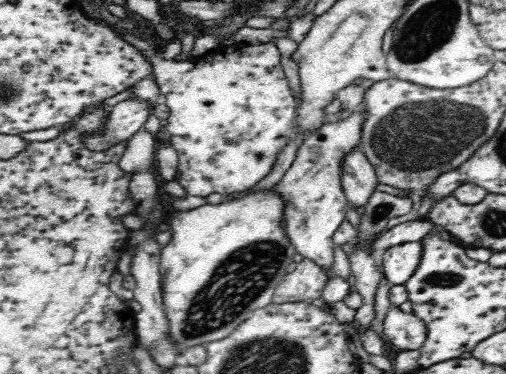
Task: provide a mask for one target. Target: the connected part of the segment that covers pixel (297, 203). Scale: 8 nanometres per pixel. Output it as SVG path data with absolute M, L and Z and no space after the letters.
M361 110L353 112L353 115L344 121L327 123L321 126L318 131L308 134L298 148L293 165L287 170L283 179L279 180L277 185L272 188L273 193L281 199L283 215L281 225L283 225L285 237L289 239L296 252L302 254L305 259L315 260L321 267L329 268L333 262L333 237L346 218L345 212L347 212L349 204L341 185L343 158L347 156L347 151L353 147L359 147L363 122L364 112Z

